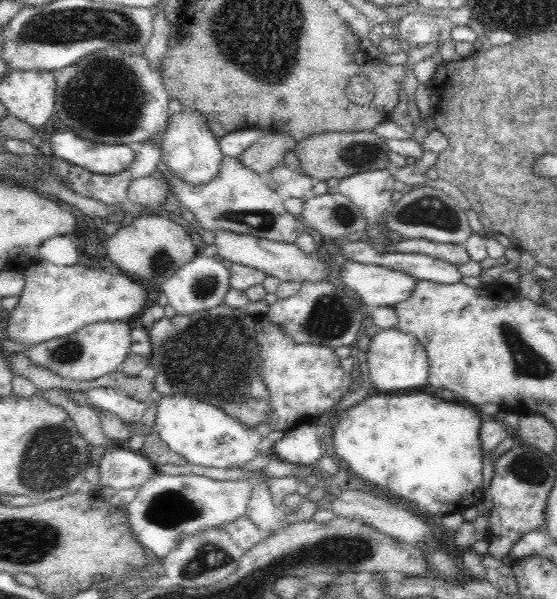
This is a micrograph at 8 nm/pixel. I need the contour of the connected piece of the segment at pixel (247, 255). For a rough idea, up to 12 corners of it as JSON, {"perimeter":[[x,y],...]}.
{"perimeter":[[212,231],[217,256],[280,281],[323,281],[296,243]]}

